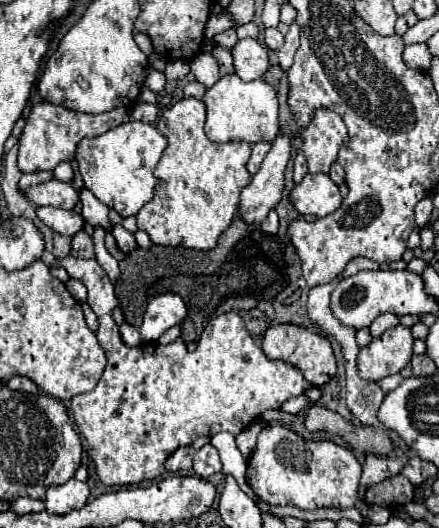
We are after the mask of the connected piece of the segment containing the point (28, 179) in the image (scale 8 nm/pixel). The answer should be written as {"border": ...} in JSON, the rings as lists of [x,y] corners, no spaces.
{"border":[[[32,172],[32,174],[24,174],[20,178],[20,188],[26,190],[28,186],[34,186],[34,184],[40,184],[40,182],[48,182],[52,178],[54,178],[52,172]]]}

